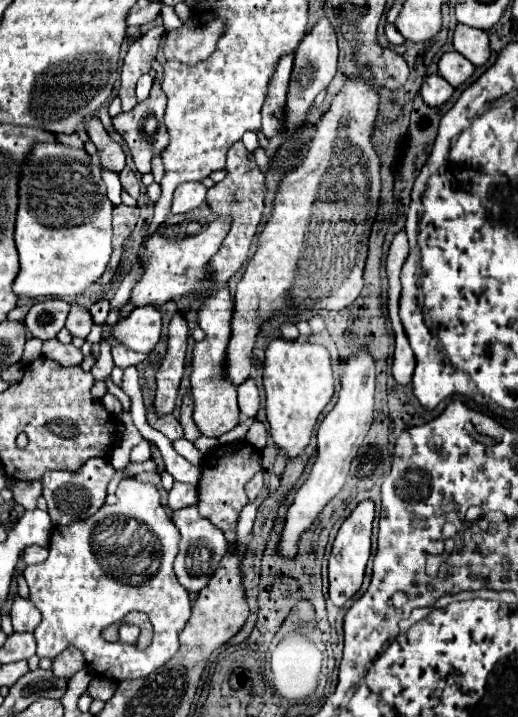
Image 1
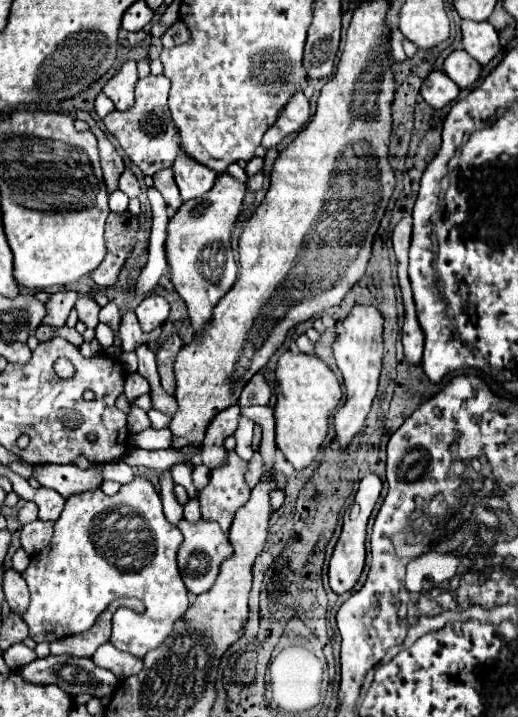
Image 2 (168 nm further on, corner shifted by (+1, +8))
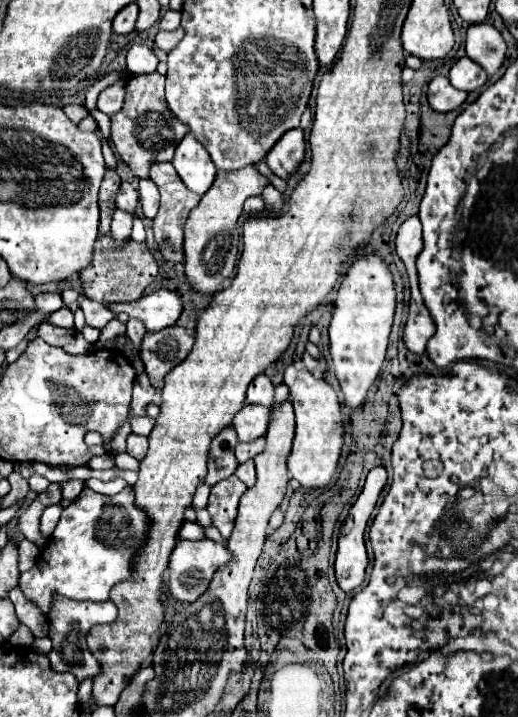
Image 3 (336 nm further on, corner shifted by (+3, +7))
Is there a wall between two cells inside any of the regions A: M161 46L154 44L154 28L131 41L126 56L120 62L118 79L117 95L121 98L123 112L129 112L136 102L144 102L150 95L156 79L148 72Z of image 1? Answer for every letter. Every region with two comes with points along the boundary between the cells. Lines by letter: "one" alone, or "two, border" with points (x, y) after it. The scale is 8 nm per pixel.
A: two, border (147, 73), (144, 73), (134, 86), (134, 98), (136, 101)

